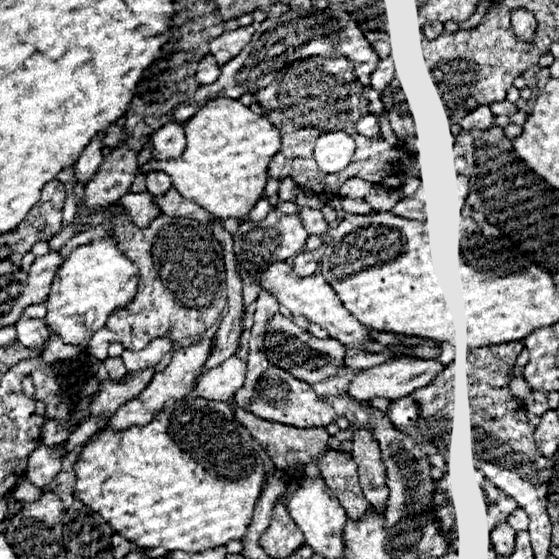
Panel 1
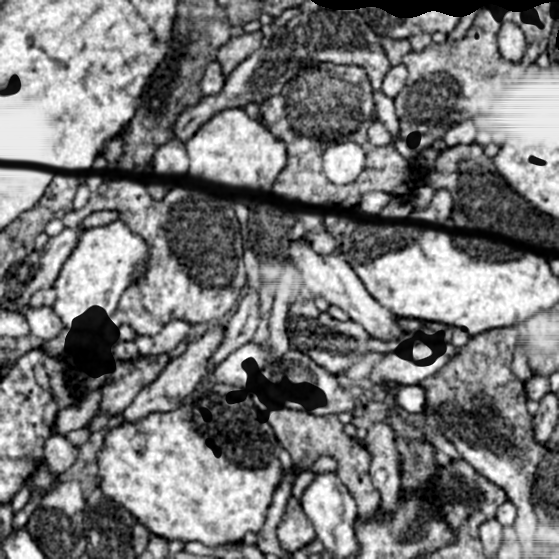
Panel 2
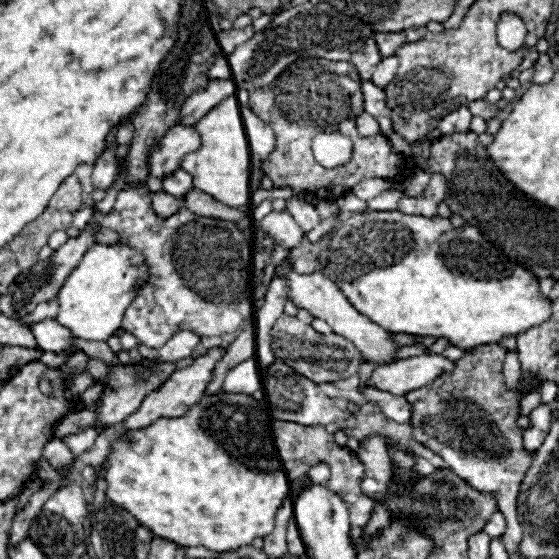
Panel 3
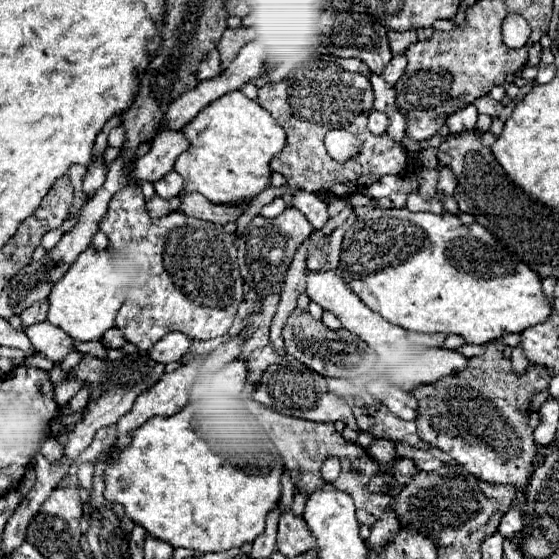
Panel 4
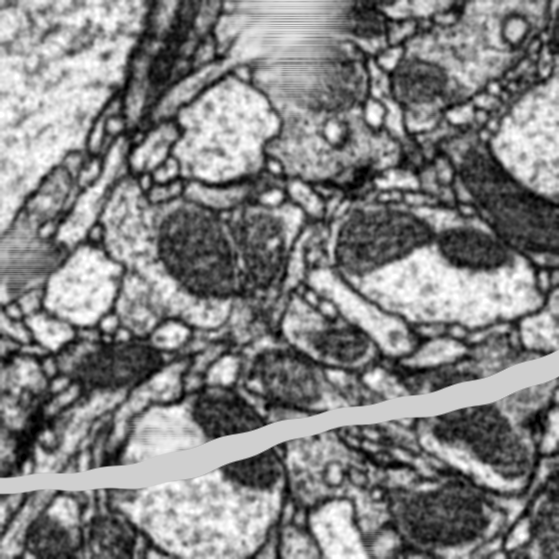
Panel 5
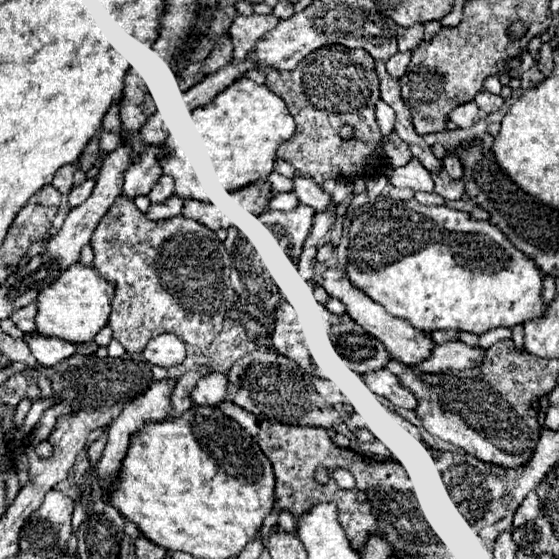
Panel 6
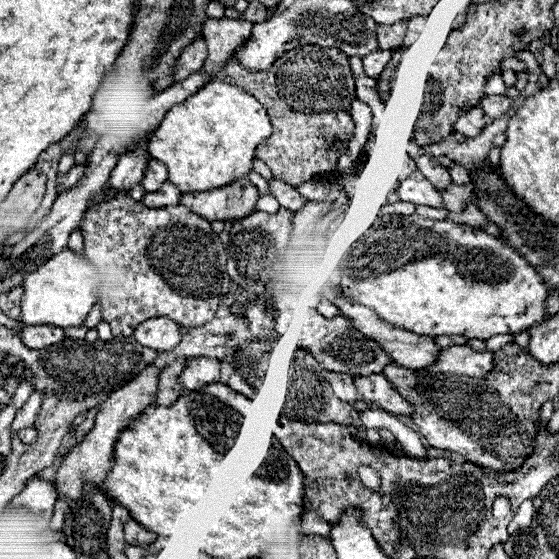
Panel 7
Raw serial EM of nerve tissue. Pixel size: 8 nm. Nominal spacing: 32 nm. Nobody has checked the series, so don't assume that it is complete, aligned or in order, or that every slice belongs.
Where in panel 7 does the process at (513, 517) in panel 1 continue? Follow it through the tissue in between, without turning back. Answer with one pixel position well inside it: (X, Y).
(525, 515)

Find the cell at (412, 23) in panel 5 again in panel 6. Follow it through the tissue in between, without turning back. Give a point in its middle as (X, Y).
(408, 39)

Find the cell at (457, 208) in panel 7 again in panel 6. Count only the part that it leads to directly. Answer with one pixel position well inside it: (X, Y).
(450, 189)

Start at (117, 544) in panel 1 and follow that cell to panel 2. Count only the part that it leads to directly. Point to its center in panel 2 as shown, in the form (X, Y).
(141, 536)

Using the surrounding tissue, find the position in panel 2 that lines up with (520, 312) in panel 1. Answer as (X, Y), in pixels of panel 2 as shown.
(521, 296)

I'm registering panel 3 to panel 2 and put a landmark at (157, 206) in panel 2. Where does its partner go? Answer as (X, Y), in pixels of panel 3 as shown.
(161, 227)

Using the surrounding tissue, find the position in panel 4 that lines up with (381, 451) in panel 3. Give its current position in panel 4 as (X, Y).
(390, 449)

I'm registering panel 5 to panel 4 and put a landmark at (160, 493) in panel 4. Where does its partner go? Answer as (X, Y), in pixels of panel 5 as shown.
(163, 506)

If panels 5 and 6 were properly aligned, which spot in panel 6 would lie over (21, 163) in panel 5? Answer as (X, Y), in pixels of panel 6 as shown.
(13, 179)

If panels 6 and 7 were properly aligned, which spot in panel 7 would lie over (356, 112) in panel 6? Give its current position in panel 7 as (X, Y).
(332, 113)

